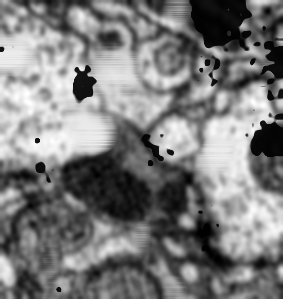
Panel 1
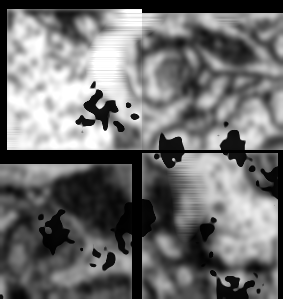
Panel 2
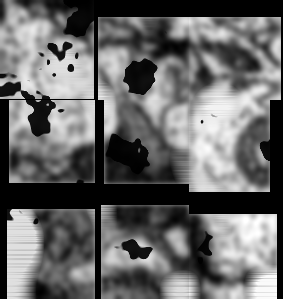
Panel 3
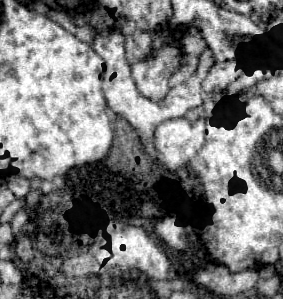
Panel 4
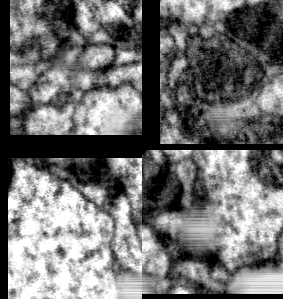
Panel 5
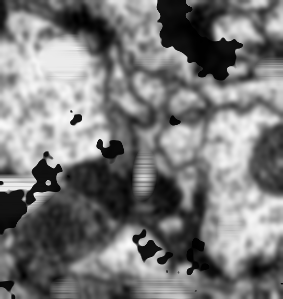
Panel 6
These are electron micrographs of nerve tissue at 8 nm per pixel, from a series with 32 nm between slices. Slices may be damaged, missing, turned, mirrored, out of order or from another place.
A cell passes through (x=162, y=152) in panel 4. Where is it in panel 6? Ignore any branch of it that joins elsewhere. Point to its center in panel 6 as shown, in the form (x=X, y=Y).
(x=179, y=142)

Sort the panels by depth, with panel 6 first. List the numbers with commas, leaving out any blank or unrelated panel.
6, 5, 4, 3, 2, 1

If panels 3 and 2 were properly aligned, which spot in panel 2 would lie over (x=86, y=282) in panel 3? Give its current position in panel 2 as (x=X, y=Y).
(x=69, y=287)

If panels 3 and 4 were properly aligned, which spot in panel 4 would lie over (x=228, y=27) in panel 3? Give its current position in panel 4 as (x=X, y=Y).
(x=231, y=11)

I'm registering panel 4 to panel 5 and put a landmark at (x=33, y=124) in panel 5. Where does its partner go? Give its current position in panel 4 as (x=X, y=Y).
(x=165, y=139)

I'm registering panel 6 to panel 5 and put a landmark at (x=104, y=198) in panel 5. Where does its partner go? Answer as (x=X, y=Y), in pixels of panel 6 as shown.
(x=96, y=41)

